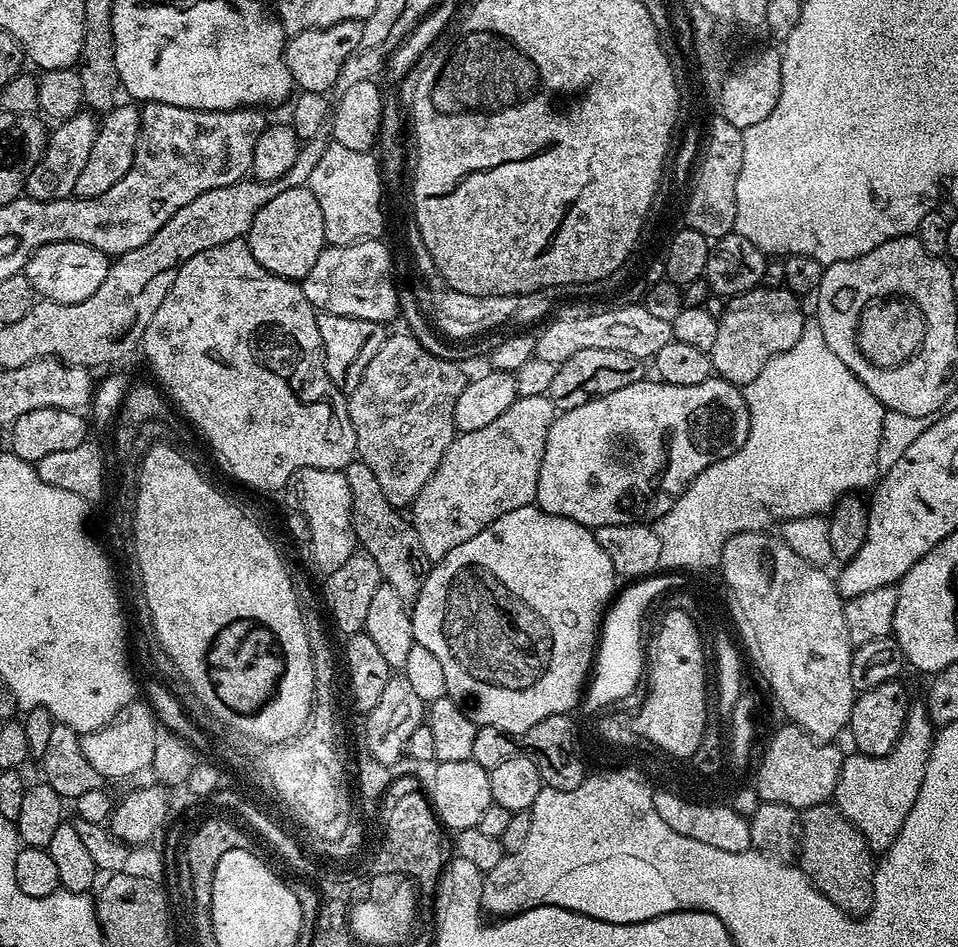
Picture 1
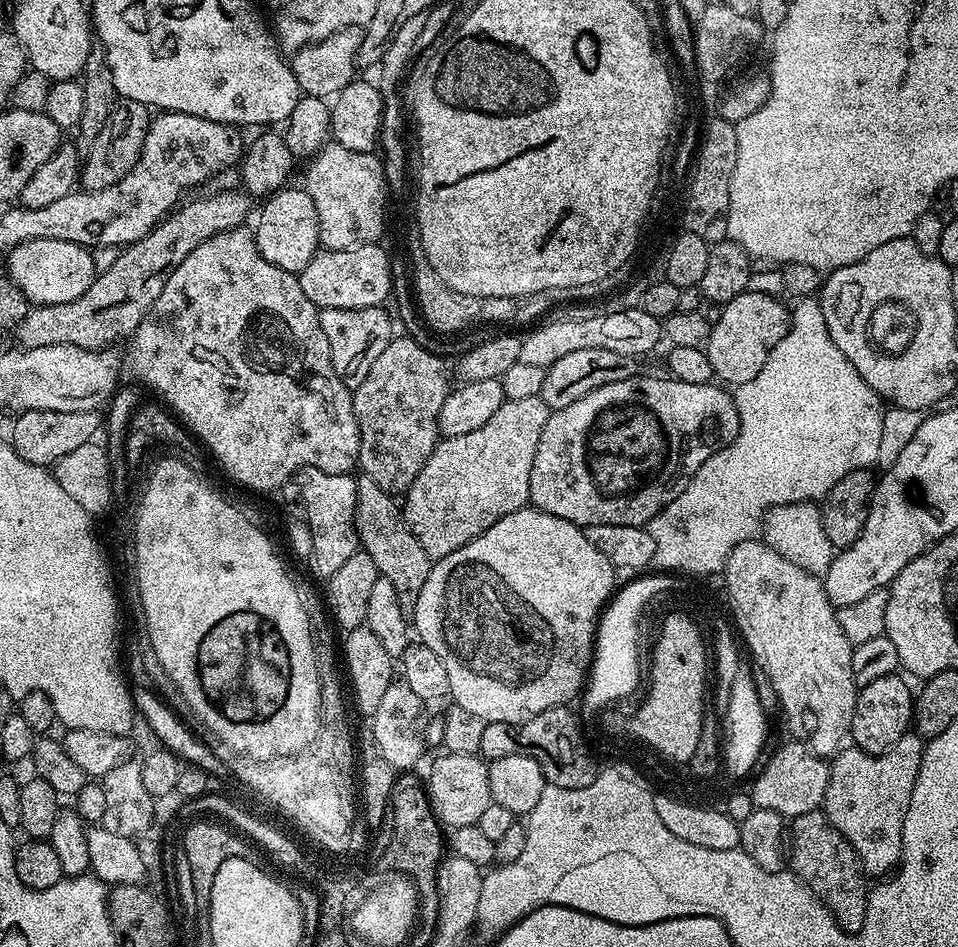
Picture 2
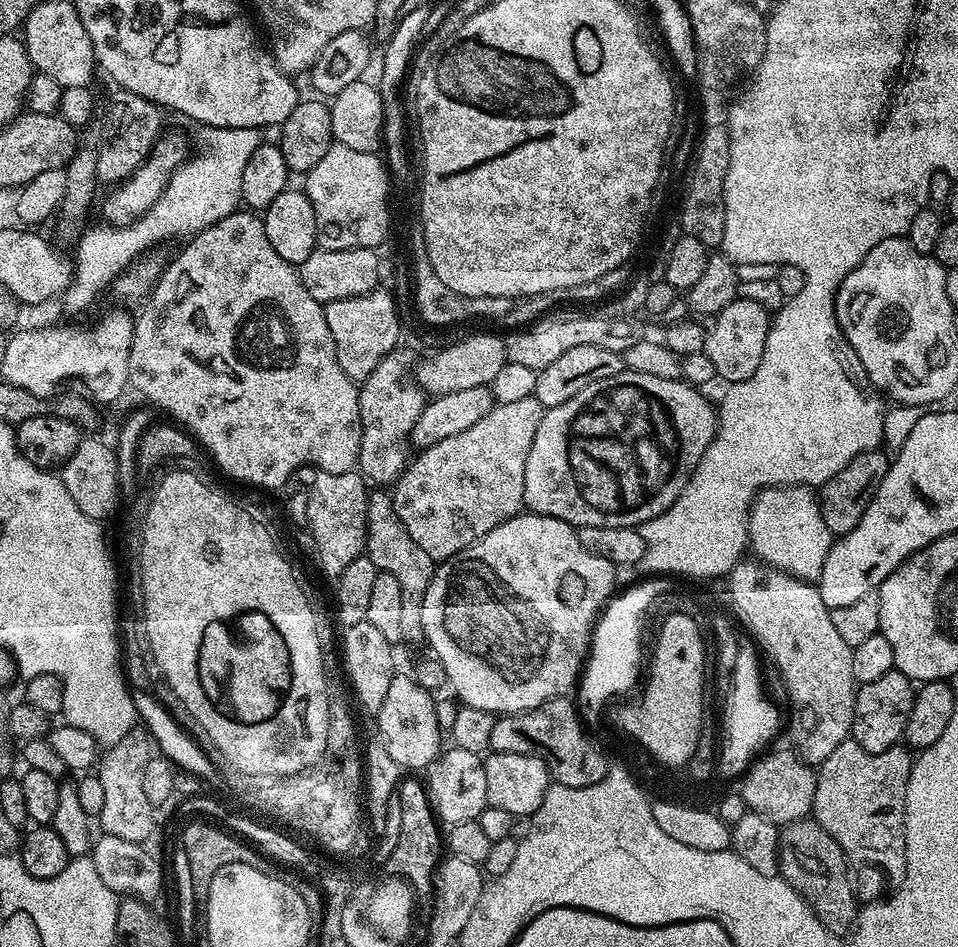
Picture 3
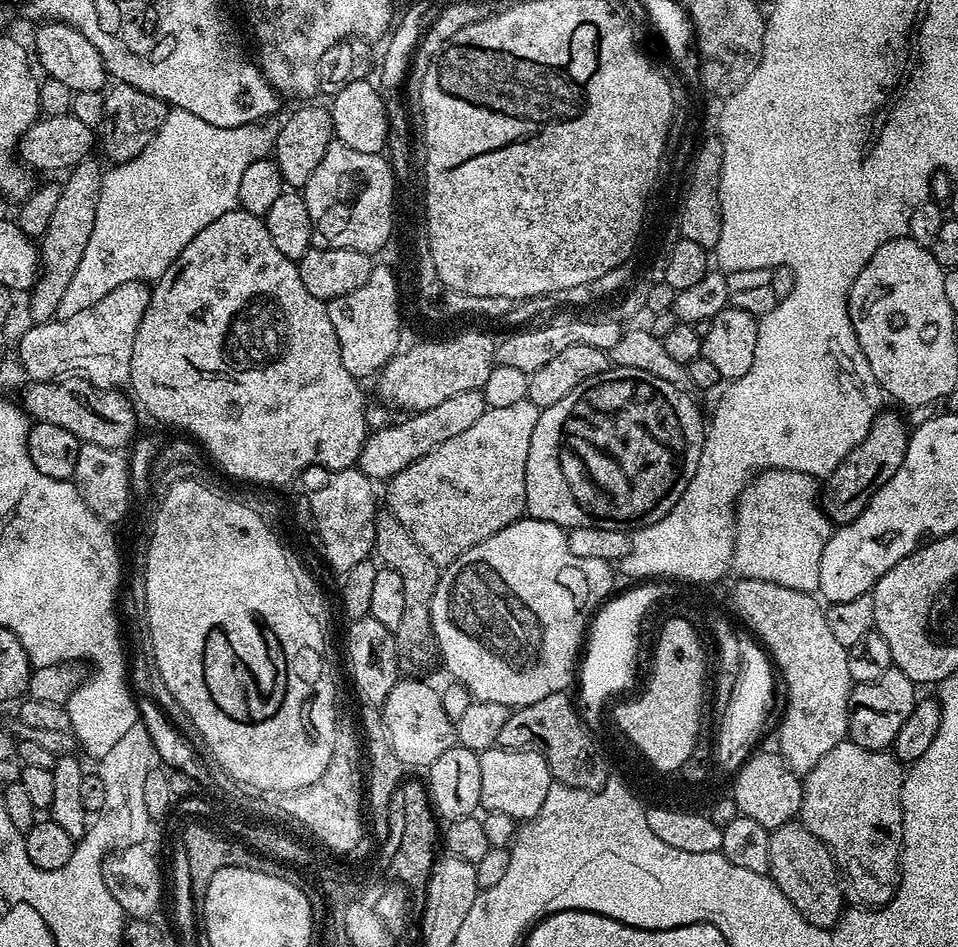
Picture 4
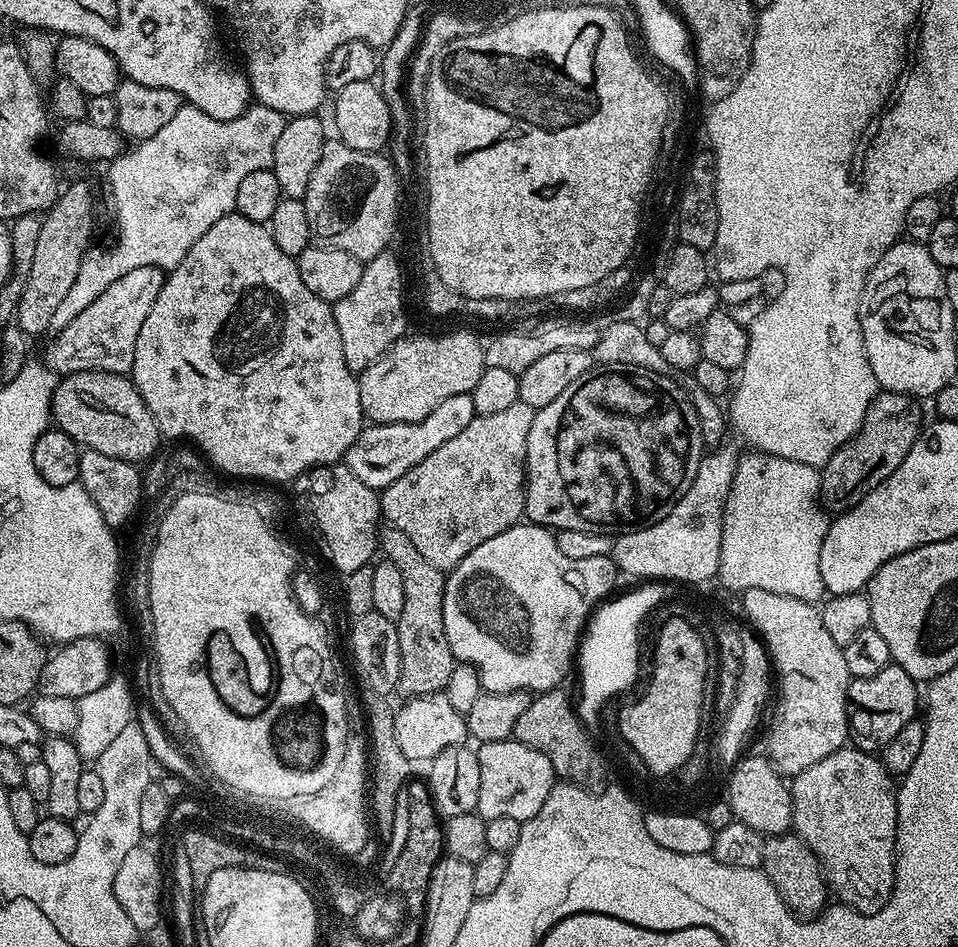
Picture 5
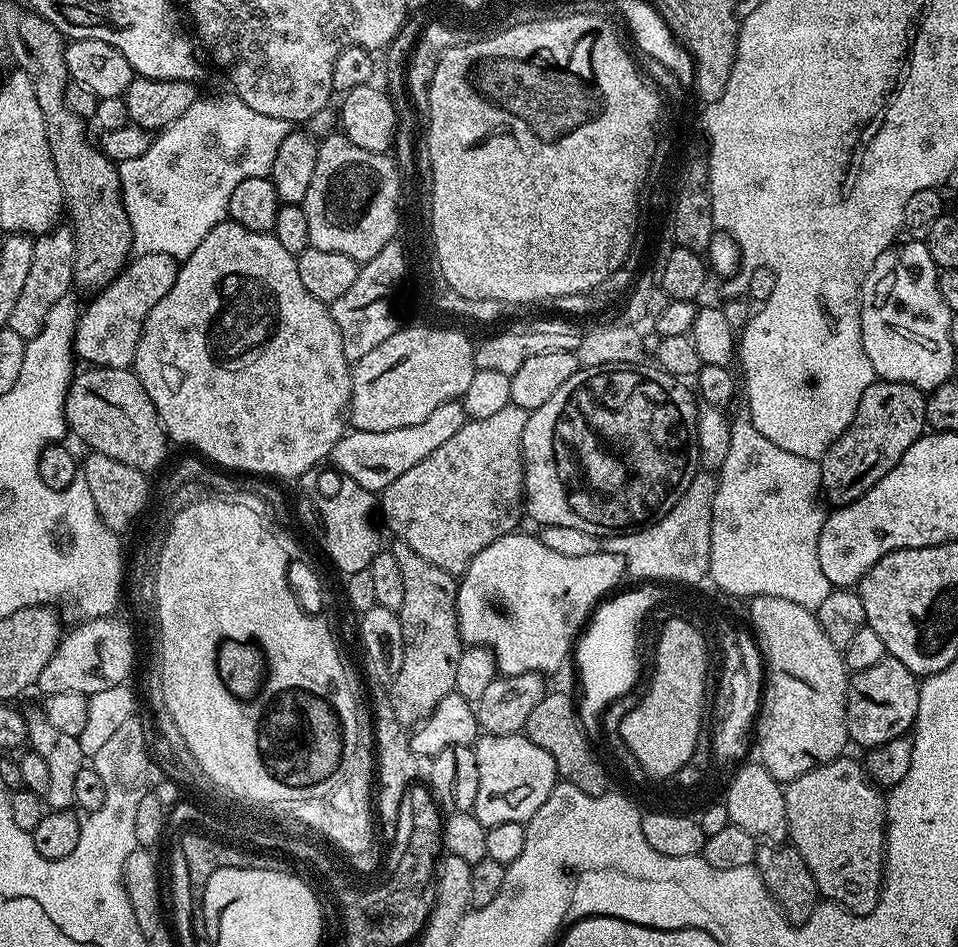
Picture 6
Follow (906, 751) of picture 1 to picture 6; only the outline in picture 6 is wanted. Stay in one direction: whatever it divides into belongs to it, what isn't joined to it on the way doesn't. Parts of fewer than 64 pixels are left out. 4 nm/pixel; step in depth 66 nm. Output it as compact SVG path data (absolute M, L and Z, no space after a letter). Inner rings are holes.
M841 758L832 760L829 764L818 766L798 778L787 781L783 785L784 797L786 798L786 822L788 823L788 840L791 847L798 850L798 854L806 862L810 874L816 883L816 891L825 901L839 904L845 912L853 912L855 916L865 916L876 909L876 903L880 901L880 885L884 883L884 825L886 823L886 800L881 789L877 788L864 770L863 763L859 759L848 760Z

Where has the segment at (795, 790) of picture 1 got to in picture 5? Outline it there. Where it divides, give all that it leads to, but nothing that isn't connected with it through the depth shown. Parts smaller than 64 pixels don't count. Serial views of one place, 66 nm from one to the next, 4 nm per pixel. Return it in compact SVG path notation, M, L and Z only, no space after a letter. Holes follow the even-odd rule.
M748 754L736 762L726 787L730 810L734 810L736 818L750 826L750 830L758 830L766 838L782 836L792 827L792 790L771 760L760 756Z

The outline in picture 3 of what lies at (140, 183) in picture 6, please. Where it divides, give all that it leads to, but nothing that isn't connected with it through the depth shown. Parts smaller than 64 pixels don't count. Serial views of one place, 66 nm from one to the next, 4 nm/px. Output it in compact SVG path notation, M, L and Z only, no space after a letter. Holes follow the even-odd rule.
M204 126L199 131L200 144L208 149L201 156L193 155L184 161L184 165L173 174L162 190L158 202L154 202L154 206L143 216L138 216L123 226L94 228L79 237L75 245L74 275L62 297L66 311L78 312L86 309L99 298L100 292L107 293L112 283L134 261L160 246L156 244L176 240L179 236L191 238L241 207L242 173L246 170L246 162L250 162L250 154L254 154L254 150L258 150L262 143L261 129Z

